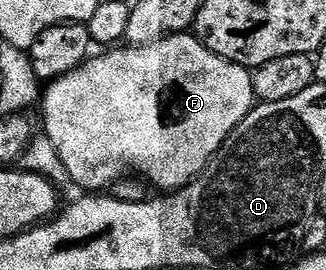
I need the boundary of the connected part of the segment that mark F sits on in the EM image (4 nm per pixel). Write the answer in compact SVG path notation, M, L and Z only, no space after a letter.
M192 32L174 33L173 36L165 37L162 41L156 41L150 45L113 47L102 53L105 53L102 57L94 56L65 77L58 77L57 80L48 82L44 86L43 96L39 101L39 110L41 109L42 115L45 116L44 136L48 137L55 151L59 151L59 159L63 159L63 167L67 167L70 182L74 186L77 184L81 191L108 190L126 175L140 175L150 186L158 185L161 188L158 190L161 191L181 189L208 167L210 159L217 154L219 147L227 139L227 135L231 135L231 131L235 131L237 124L253 110L255 98L252 72L244 65L236 65L234 61L215 55Z

